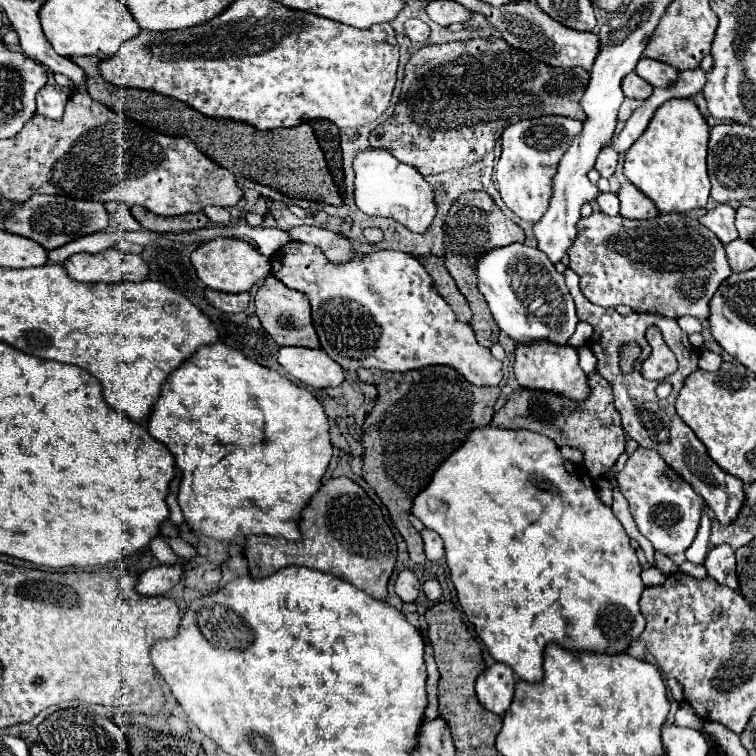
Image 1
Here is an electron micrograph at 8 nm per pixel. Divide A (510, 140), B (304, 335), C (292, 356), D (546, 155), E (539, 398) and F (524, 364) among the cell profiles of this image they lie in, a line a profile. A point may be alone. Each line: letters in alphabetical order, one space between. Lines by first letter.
A D
B
C
E
F

